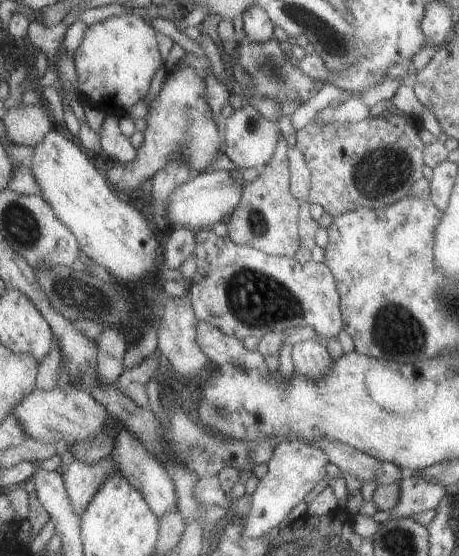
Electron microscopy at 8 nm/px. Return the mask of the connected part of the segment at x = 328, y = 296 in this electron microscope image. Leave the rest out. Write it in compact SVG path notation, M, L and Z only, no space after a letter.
M211 228L199 229L193 236L196 240L192 252L196 258L196 271L191 279L192 284L187 288L186 298L197 321L207 322L239 341L245 337L259 340L266 333L279 333L293 326L312 329L316 338L321 341L337 338L342 330L338 292L335 291L334 279L327 266L312 260L301 266L293 257L267 255L244 245L236 245L226 236L216 236Z

